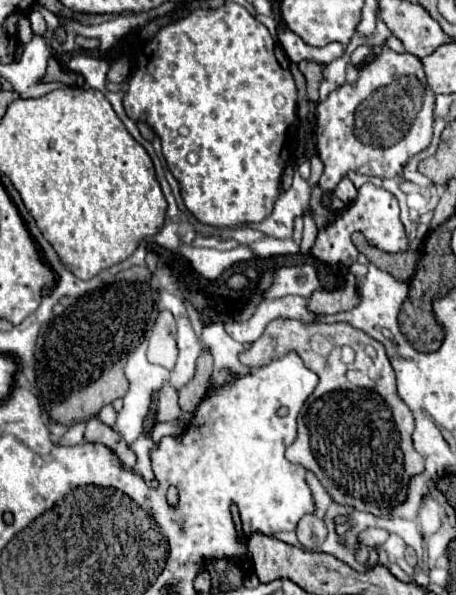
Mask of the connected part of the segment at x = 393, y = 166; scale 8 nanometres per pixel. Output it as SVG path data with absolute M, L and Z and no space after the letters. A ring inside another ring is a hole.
M383 47L373 61L359 69L359 77L353 85L345 83L329 93L325 101L317 103L317 129L315 141L319 157L325 165L325 171L319 179L323 191L333 191L347 171L359 171L365 175L377 177L395 177L409 157L423 151L431 143L433 135L433 109L435 93L427 85L421 59L413 53L395 53L389 47Z

